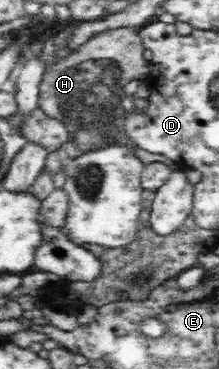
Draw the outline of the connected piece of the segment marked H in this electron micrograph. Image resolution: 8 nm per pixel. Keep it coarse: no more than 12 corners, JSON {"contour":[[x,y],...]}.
{"contour":[[101,31],[44,72],[39,108],[82,153],[117,145],[173,166],[125,130],[145,78],[140,34]]}

